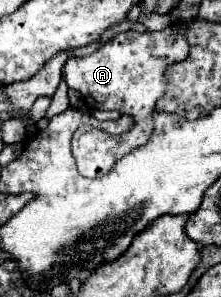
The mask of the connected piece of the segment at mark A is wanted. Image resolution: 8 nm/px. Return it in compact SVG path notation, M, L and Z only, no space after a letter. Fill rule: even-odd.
M171 24L159 32L149 32L149 30L147 32L121 32L121 34L113 36L95 54L85 56L85 58L69 58L67 60L67 64L63 68L63 76L67 80L67 86L79 90L89 108L93 108L93 110L117 110L120 114L131 114L135 118L135 126L129 132L125 132L123 136L117 136L115 144L107 142L107 144L97 144L97 148L75 148L75 142L73 142L73 156L77 160L77 168L83 174L83 164L85 164L85 170L87 170L87 174L83 174L83 176L99 178L99 176L107 174L111 164L119 156L131 152L133 148L137 148L149 140L153 108L155 108L159 96L163 96L167 90L165 70L177 62L183 62L187 56L189 56L189 44L187 44L187 38L183 36L183 24Z

